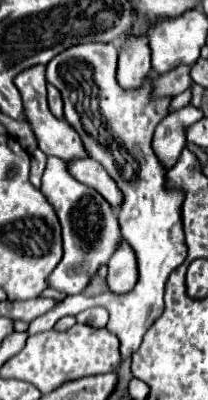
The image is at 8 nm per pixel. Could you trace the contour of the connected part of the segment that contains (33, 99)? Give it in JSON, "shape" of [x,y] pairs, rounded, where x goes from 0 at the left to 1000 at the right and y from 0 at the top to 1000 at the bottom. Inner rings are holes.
{"shape":[[[163,163],[163,168],[135,168],[106,183],[87,183],[77,188],[77,218],[87,218],[96,238],[106,238],[125,288],[135,288],[135,308],[154,313],[154,328],[173,333],[183,368],[192,368],[202,383],[260,388],[260,393],[298,398],[308,408],[423,393],[413,378],[404,378],[385,338],[317,303],[269,298],[231,273],[231,258],[221,258],[221,163]]]}

